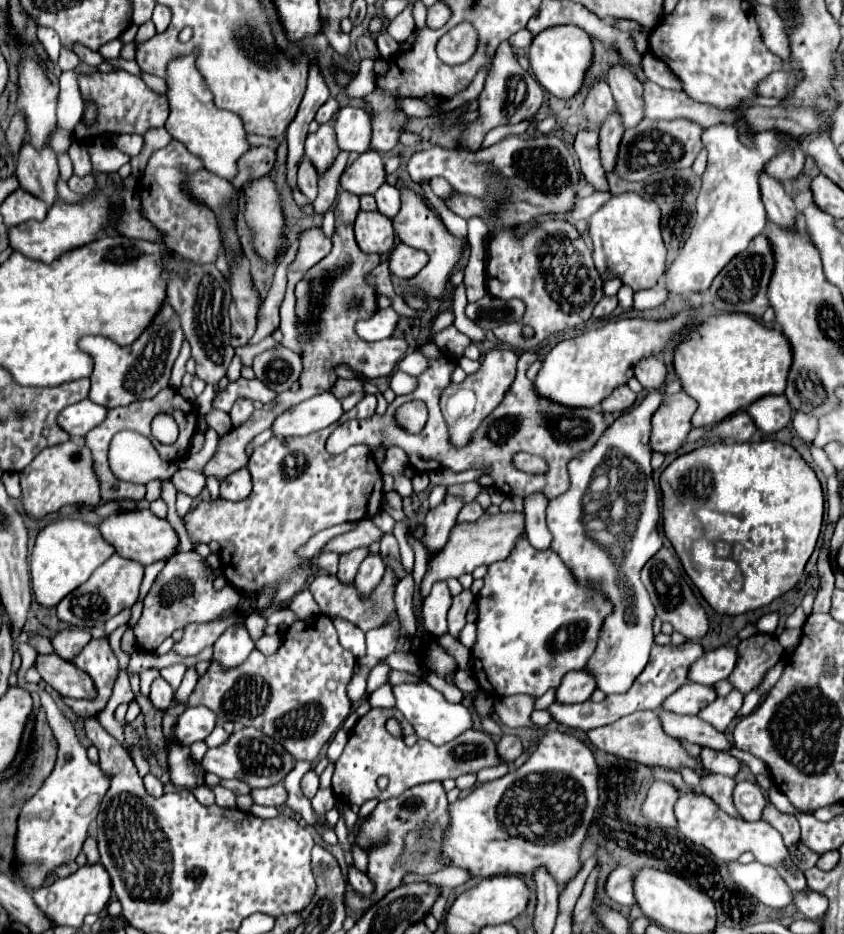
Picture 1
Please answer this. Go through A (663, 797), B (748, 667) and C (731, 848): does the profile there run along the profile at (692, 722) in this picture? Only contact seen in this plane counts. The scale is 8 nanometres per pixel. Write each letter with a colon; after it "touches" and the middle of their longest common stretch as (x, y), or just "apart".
A: apart
B: apart
C: apart

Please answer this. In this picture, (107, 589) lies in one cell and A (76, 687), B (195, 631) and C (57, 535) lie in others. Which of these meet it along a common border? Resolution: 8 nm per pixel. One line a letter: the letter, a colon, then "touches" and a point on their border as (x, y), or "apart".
A: apart
B: apart
C: touches (85, 581)

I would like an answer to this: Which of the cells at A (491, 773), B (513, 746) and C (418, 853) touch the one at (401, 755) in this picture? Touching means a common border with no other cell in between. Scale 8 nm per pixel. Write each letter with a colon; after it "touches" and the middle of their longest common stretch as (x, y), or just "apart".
A: touches (494, 766)
B: touches (499, 753)
C: touches (410, 788)

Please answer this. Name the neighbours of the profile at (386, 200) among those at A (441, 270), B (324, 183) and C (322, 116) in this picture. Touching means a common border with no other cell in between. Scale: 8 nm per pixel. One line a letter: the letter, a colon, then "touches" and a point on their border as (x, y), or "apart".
A: touches (400, 205)
B: apart
C: apart

